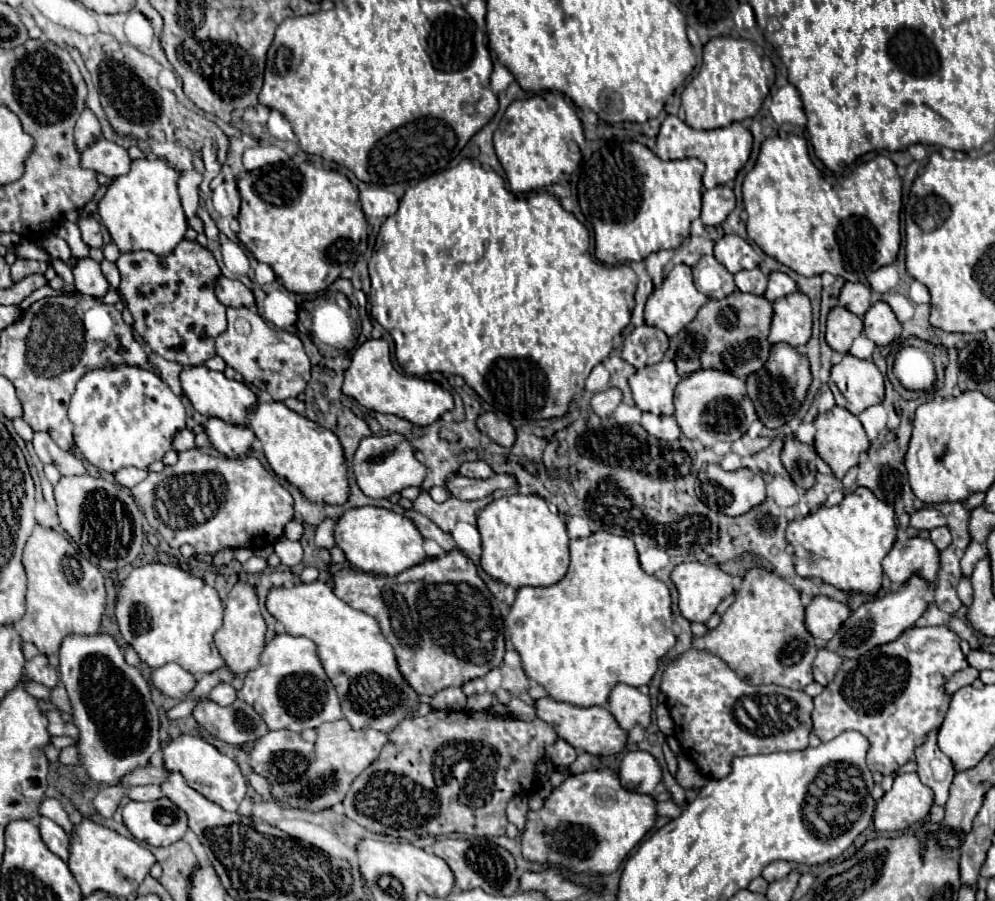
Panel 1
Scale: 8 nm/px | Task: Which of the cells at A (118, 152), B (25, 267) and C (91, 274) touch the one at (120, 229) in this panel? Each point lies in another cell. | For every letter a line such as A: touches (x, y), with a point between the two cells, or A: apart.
A: touches (124, 174)
B: apart
C: apart

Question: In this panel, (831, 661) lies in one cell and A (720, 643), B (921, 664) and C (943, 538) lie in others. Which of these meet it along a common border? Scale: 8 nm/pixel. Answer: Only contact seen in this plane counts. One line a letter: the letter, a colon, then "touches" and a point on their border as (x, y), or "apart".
A: touches (812, 663)
B: touches (835, 673)
C: apart

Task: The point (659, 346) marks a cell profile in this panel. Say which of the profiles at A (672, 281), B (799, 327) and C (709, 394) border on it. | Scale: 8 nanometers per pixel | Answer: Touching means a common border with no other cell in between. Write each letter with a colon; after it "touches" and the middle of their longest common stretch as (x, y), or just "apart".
A: touches (658, 328)
B: apart
C: apart

